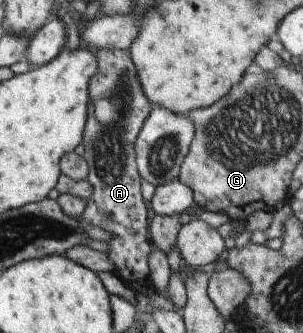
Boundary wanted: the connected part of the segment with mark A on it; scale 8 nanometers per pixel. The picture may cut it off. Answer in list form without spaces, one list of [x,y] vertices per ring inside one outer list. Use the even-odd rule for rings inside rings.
[[[98,49],[97,54],[100,68],[90,83],[92,102],[83,142],[90,171],[88,182],[94,186],[94,196],[88,200],[88,209],[84,210],[81,218],[90,226],[97,226],[113,235],[107,242],[109,251],[105,252],[106,256],[110,256],[114,262],[116,276],[137,292],[153,288],[150,254],[155,246],[146,236],[150,214],[140,190],[144,180],[138,172],[134,148],[146,119],[153,111],[153,104],[142,90],[138,69],[130,51]]]

